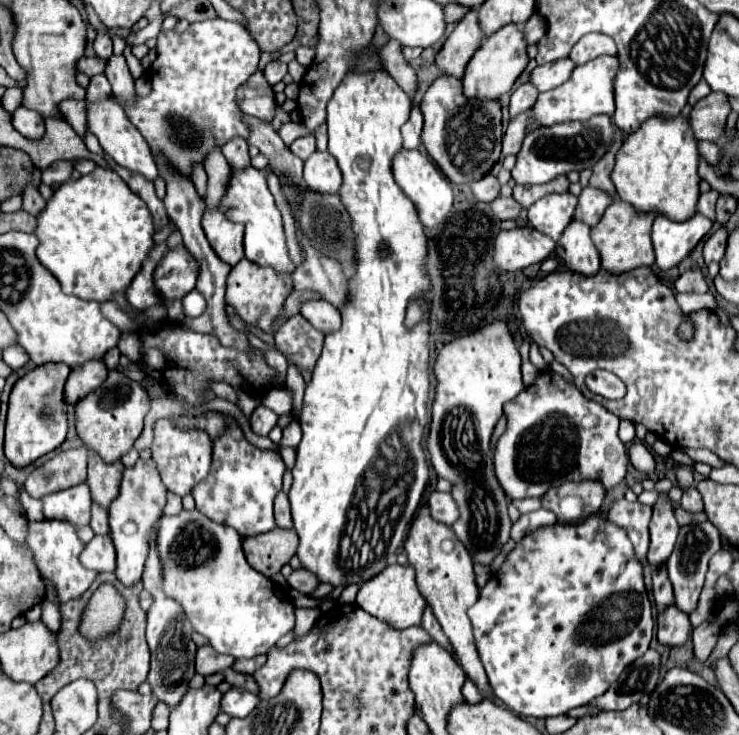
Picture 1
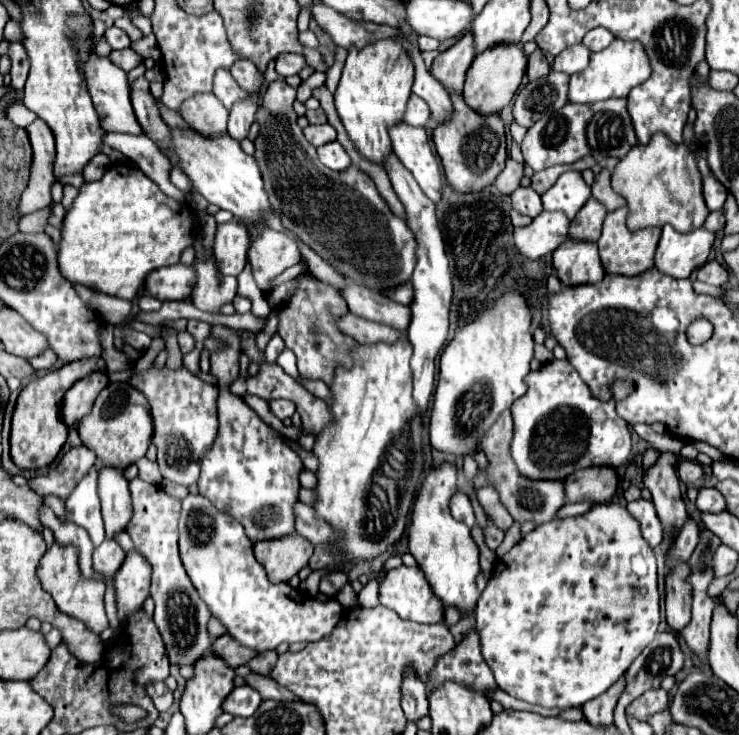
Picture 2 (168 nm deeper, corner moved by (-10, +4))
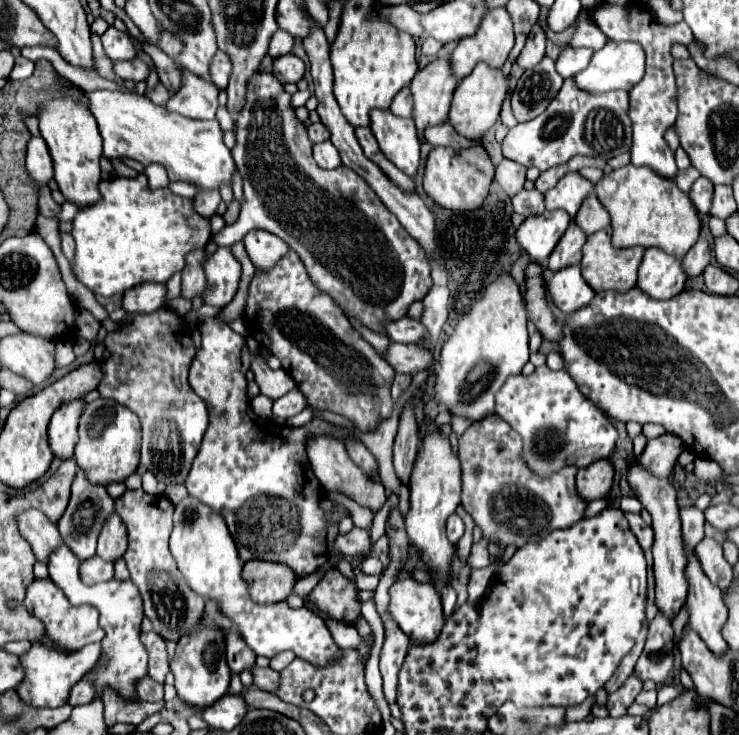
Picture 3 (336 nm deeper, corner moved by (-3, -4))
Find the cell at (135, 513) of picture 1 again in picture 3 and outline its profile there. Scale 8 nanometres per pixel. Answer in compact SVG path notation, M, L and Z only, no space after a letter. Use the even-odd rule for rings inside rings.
M60 544L60 550L54 550L48 556L48 572L50 578L56 586L64 588L64 594L68 596L68 600L72 604L92 604L94 608L98 608L100 612L100 626L104 628L106 636L102 640L102 658L106 658L106 666L104 668L92 668L78 684L76 688L70 690L70 698L68 704L78 706L78 704L88 704L94 700L96 692L102 694L104 686L112 686L122 698L128 700L138 700L134 686L138 682L138 678L146 676L148 672L148 654L144 644L140 642L140 622L144 618L144 610L142 610L142 596L138 592L138 588L128 580L128 582L118 582L118 580L110 580L110 582L102 582L102 584L94 584L94 586L84 586L82 578L78 576L78 566L80 560L76 558L76 554L72 550L68 550L66 544Z

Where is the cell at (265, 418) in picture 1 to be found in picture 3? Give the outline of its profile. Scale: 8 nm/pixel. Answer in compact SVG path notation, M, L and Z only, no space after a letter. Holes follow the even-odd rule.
M294 388L274 402L272 412L276 418L290 418L290 416L296 416L298 412L302 412L304 406L306 406L306 398L302 396L302 392L298 388Z

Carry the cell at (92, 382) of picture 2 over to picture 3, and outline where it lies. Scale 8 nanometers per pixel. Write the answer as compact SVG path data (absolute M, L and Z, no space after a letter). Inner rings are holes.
M84 398L62 404L62 408L54 412L50 420L50 428L48 428L50 448L54 456L70 458L74 454L74 446L78 440L78 432L76 432L78 418L82 416L82 408L84 408Z

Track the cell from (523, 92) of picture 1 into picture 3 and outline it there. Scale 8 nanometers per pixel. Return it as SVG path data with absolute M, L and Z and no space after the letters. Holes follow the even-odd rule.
M536 24L526 40L526 46L524 50L520 52L516 64L522 68L522 70L528 70L528 68L534 68L542 58L544 58L544 48L546 48L546 36L544 32L540 30L540 26Z

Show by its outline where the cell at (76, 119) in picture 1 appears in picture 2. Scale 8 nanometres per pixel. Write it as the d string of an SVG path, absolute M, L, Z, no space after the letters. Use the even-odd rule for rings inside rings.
M109 132L105 136L107 146L121 150L129 160L133 160L167 196L175 198L175 200L183 200L185 194L175 188L169 180L169 172L173 168L173 164L167 160L167 156L163 156L163 152L159 148L155 148L155 144L151 144L151 140L141 134L121 134L121 132Z

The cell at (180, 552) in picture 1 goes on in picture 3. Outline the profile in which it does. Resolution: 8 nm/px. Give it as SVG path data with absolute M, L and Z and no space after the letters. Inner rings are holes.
M186 496L174 510L170 552L188 586L196 594L216 600L218 610L234 622L244 642L258 656L274 658L282 650L292 650L298 658L304 658L316 666L324 666L328 660L338 656L338 646L324 620L308 608L302 606L294 610L286 602L256 604L250 600L248 582L242 576L244 562L240 562L236 544L228 532L228 526L224 524L224 518L206 504L198 504L198 500L192 496Z

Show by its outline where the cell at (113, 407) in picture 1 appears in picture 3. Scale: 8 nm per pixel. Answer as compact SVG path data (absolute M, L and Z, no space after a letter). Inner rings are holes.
M98 398L84 406L78 426L78 444L74 450L78 466L88 474L94 484L124 482L136 472L140 462L140 420L138 416L118 404L116 400Z

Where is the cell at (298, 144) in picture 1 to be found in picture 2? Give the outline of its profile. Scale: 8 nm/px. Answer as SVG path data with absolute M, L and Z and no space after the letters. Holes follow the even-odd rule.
M309 124L305 128L305 136L311 144L317 144L317 146L323 146L323 144L333 142L337 138L335 128L331 124Z

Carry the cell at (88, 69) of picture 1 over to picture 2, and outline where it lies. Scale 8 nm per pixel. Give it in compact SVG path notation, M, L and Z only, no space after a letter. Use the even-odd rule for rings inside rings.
M127 48L127 50L113 50L109 54L109 58L111 58L111 62L115 66L123 68L125 72L131 72L135 66L139 66L143 62L143 58L135 50L131 50L131 48Z

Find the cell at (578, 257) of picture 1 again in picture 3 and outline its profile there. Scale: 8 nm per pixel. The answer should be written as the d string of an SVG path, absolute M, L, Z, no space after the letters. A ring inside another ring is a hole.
M568 266L558 272L552 272L550 278L546 280L546 288L554 300L554 304L564 312L574 312L594 298L594 290L586 284L582 278L580 266Z

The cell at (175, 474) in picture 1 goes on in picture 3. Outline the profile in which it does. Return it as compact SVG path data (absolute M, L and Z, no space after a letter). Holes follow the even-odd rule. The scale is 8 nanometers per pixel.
M160 308L152 314L136 314L132 324L120 332L106 336L106 346L112 356L102 364L104 378L98 386L102 398L114 398L122 406L138 414L142 422L142 464L164 484L184 484L188 468L202 444L204 432L208 428L208 408L200 396L188 384L190 362L196 354L194 342L190 338L190 326L184 318L176 316L170 308Z

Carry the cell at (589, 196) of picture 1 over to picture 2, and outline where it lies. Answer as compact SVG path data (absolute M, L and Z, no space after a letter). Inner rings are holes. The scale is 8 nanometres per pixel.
M589 198L589 202L573 218L569 228L569 238L581 242L597 242L601 236L601 224L605 214L607 210L593 198Z

